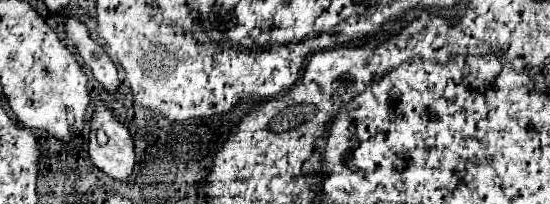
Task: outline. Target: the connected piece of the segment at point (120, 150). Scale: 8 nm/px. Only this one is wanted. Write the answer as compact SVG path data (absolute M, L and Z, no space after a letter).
M97 101L89 121L91 161L113 179L125 181L135 165L133 137L105 101Z

